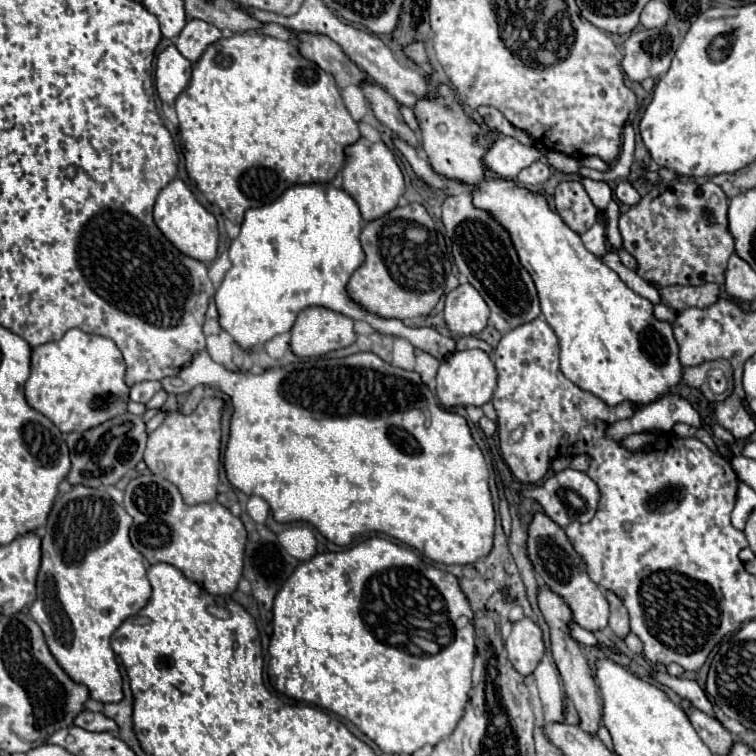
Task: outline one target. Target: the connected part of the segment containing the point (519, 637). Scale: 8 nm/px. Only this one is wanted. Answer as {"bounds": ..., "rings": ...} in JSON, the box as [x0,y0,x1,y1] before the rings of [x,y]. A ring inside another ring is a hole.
{"bounds":[505,618,545,676],"rings":[[[523,618],[513,624],[513,632],[509,634],[505,648],[513,668],[519,674],[529,676],[545,652],[543,632],[531,618]]]}

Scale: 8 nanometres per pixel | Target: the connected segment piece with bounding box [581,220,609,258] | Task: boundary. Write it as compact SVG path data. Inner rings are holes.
M599 220L591 230L587 230L587 232L581 236L585 248L587 248L589 252L593 252L595 256L599 256L599 258L603 258L603 256L609 252L607 246L605 246L605 230L607 230L607 222L601 222L601 220Z

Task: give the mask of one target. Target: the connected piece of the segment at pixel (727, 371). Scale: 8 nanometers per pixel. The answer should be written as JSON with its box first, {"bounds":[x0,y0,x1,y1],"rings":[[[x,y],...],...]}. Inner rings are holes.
{"bounds":[683,360,733,402],"rings":[[[713,360],[713,362],[705,362],[705,364],[699,364],[699,366],[689,366],[689,368],[683,368],[683,382],[689,384],[691,388],[699,390],[707,400],[713,400],[713,402],[719,402],[723,398],[727,398],[729,390],[731,390],[731,384],[733,384],[733,370],[731,370],[731,364],[727,360]],[[721,368],[723,374],[725,374],[725,382],[727,382],[727,390],[723,394],[715,394],[711,388],[709,388],[709,382],[707,382],[707,374],[709,370],[717,370]]]}

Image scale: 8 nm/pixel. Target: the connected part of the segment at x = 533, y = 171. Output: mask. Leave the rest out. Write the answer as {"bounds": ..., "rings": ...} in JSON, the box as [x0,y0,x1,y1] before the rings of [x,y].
{"bounds":[517,162,549,186],"rings":[[[535,162],[529,168],[521,170],[517,176],[517,182],[525,186],[535,186],[535,184],[545,184],[549,178],[549,166],[543,162]]]}

